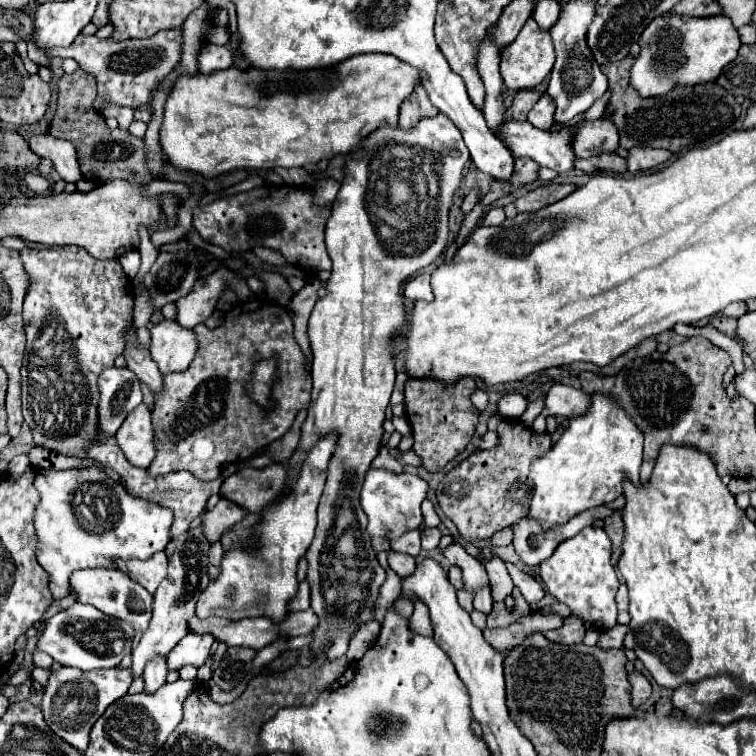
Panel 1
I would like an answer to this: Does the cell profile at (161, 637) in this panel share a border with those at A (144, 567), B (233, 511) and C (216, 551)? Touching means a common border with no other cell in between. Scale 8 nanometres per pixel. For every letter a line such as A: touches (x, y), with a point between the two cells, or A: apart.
A: touches (166, 571)
B: touches (204, 532)
C: touches (208, 562)

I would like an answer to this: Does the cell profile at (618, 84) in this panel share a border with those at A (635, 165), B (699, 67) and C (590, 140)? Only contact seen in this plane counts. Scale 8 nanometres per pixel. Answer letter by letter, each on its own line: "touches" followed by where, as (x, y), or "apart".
A: touches (652, 146)
B: touches (667, 92)
C: touches (614, 126)

